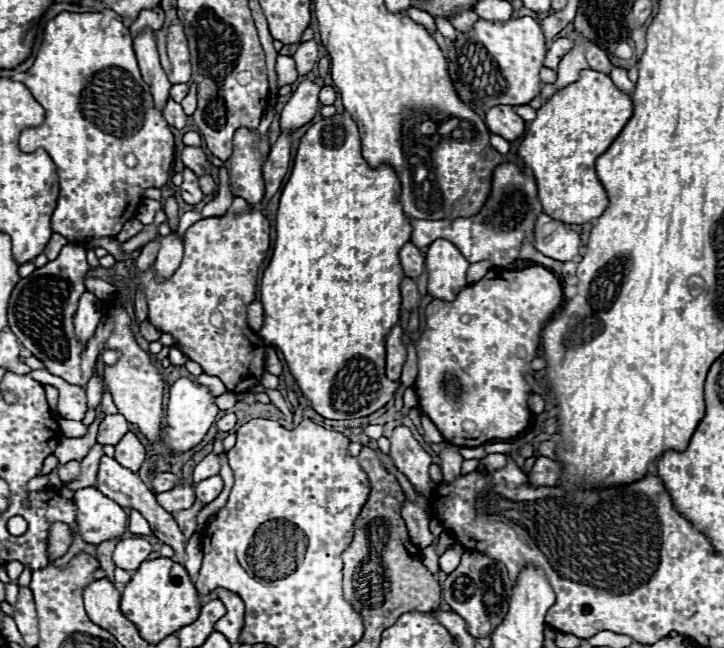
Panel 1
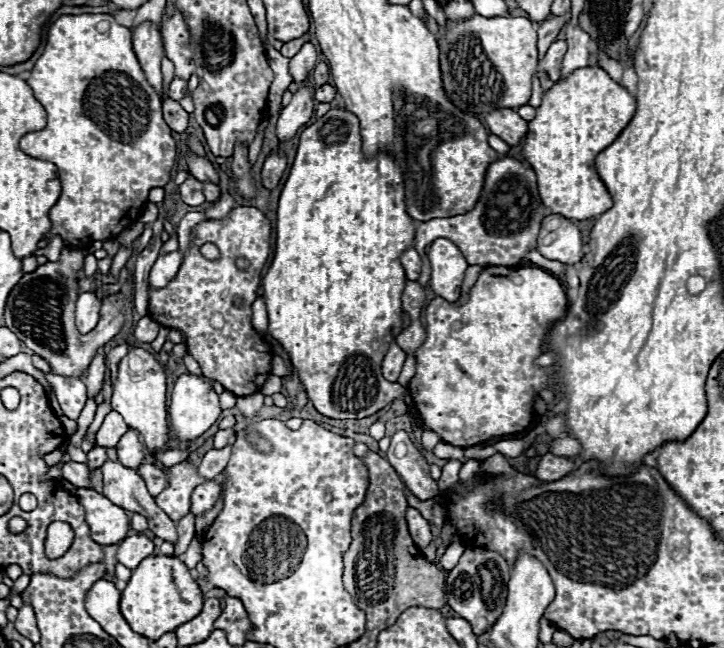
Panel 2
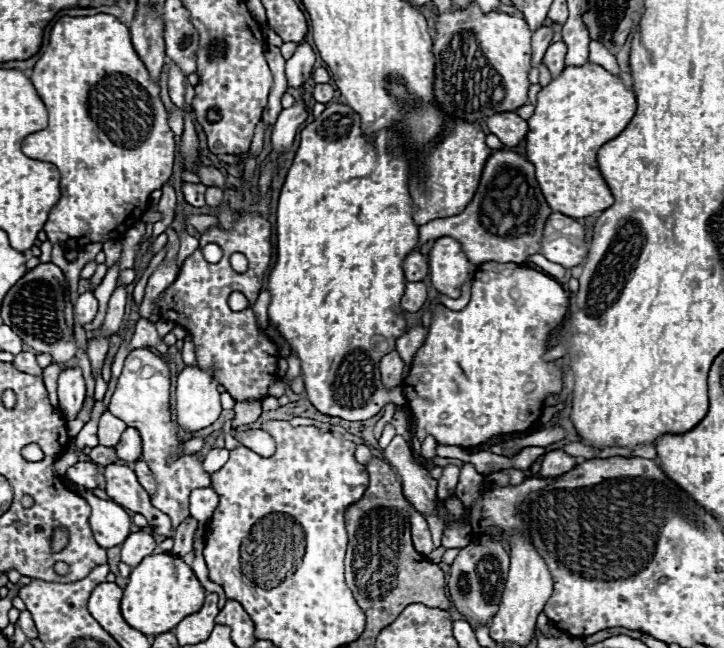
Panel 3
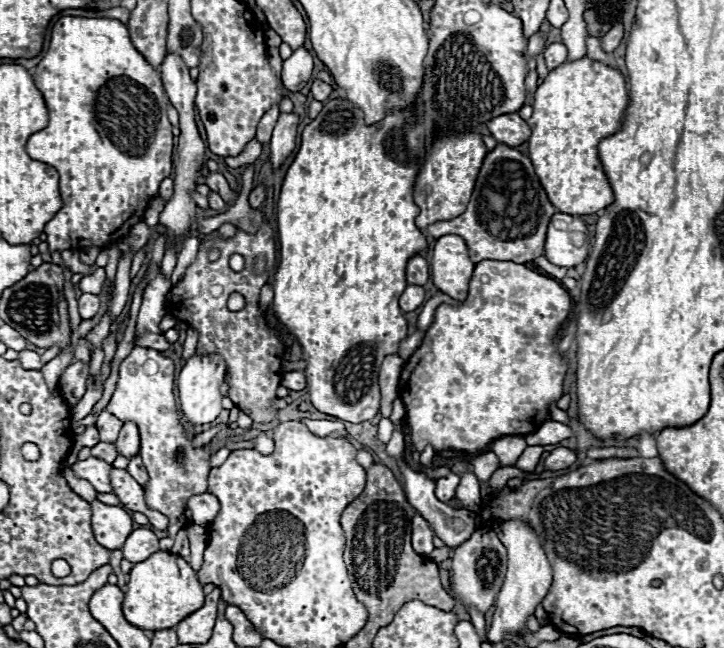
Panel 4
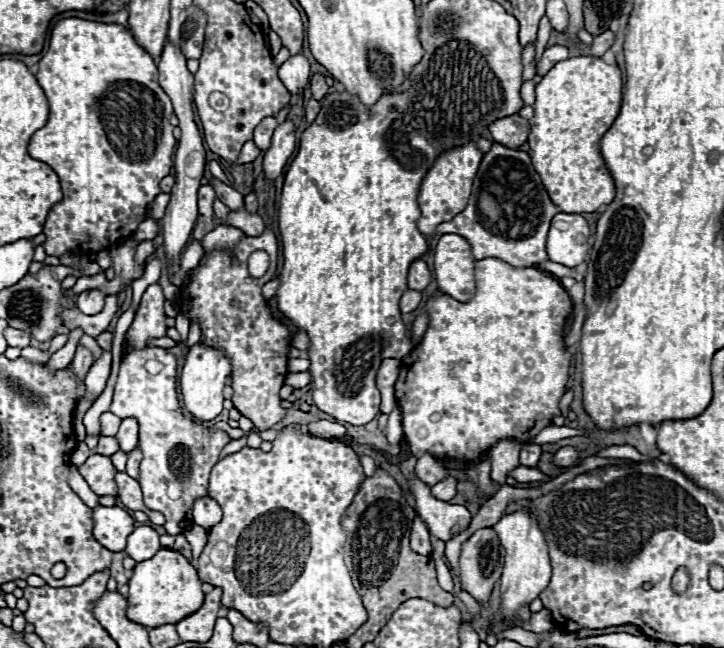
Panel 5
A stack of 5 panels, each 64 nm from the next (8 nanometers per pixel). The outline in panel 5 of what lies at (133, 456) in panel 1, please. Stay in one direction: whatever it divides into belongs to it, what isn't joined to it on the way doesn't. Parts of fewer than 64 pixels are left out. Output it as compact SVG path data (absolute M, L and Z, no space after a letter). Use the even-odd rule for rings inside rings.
M124 418L116 438L118 438L122 452L134 450L138 446L138 420L136 418Z

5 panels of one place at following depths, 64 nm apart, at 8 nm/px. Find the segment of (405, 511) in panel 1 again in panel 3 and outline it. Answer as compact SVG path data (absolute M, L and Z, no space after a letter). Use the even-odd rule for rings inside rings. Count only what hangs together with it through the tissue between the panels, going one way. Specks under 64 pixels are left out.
M412 510L410 512L410 526L412 526L412 542L414 542L414 548L420 554L430 554L434 550L434 546L432 546L432 538L430 538L428 524L426 524L424 516L420 512Z

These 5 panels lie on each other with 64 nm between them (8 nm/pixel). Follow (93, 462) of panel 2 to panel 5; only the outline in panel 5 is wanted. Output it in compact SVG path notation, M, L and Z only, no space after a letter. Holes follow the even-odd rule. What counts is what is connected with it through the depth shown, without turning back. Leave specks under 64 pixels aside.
M100 436L100 440L98 440L98 454L112 456L118 450L120 450L120 446L118 446L118 440L114 436Z

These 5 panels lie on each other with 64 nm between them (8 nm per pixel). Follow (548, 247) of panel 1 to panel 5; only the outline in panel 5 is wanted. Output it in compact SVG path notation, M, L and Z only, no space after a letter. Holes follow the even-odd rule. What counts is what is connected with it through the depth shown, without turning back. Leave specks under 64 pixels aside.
M556 214L548 232L548 260L574 268L588 256L590 244L588 222L580 214Z

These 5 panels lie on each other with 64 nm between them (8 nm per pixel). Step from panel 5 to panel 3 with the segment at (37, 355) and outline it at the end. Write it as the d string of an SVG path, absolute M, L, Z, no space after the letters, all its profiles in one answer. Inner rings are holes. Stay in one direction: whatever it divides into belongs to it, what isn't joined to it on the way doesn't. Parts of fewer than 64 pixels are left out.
M20 352L20 354L14 358L14 366L16 366L18 370L22 370L22 372L42 376L42 368L38 366L36 354L32 354L32 352Z

